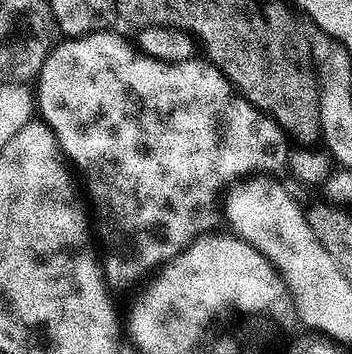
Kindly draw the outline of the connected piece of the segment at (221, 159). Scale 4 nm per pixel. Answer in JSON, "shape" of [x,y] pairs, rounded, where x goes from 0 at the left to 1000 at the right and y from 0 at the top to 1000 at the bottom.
{"shape":[[[287,88],[281,93],[247,93],[241,105],[199,105],[173,113],[148,130],[142,155],[131,178],[119,178],[114,215],[97,232],[97,297],[111,328],[122,333],[139,364],[145,364],[159,401],[170,410],[170,429],[185,446],[239,497],[239,511],[250,520],[244,556],[253,571],[264,568],[267,602],[278,613],[295,602],[307,613],[307,636],[330,636],[341,647],[341,669],[364,681],[364,703],[341,715],[341,726],[364,726],[375,715],[375,737],[310,737],[293,729],[290,757],[298,785],[318,782],[375,782],[384,771],[398,771],[406,760],[452,751],[483,726],[500,723],[531,698],[554,669],[574,658],[588,658],[605,644],[602,636],[619,624],[619,571],[628,565],[631,540],[645,537],[662,517],[702,503],[724,477],[764,477],[764,492],[784,494],[795,475],[813,466],[813,432],[795,424],[798,367],[770,331],[753,325],[724,297],[707,285],[685,280],[665,260],[656,229],[639,218],[636,203],[616,195],[599,172],[588,167],[548,167],[543,172],[452,172],[435,161],[412,161],[372,113],[338,105],[321,88]]]}

